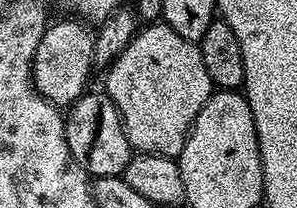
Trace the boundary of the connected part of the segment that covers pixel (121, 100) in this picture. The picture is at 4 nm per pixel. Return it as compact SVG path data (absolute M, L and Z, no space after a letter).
M153 21L148 25L142 26L134 35L133 40L131 40L131 42L129 42L129 44L126 45L125 48L123 48L123 50L113 58L112 63L109 64L107 70L104 72L104 75L104 94L109 95L111 97L111 101L119 109L121 120L125 126L125 132L129 138L130 148L137 153L162 155L168 159L177 159L178 156L180 156L183 145L189 136L189 131L193 128L193 122L199 113L199 109L203 109L203 105L206 101L208 101L210 95L212 95L215 90L211 77L207 77L207 65L203 65L203 57L201 56L200 46L198 46L194 40L179 37L179 33L175 33L175 29L171 29L166 23L164 23L164 21Z

